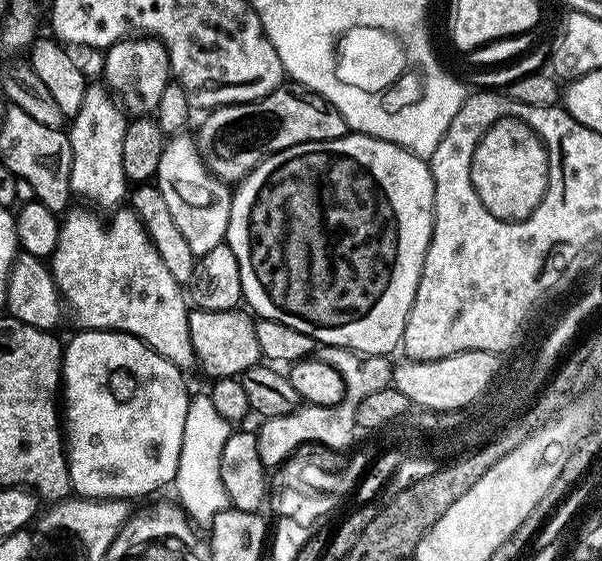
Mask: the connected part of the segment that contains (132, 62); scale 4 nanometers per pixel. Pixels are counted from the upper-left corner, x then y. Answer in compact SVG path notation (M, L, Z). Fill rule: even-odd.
M125 37L107 48L105 55L103 82L118 96L123 110L132 117L155 112L158 97L170 81L168 50L163 43L155 37Z

